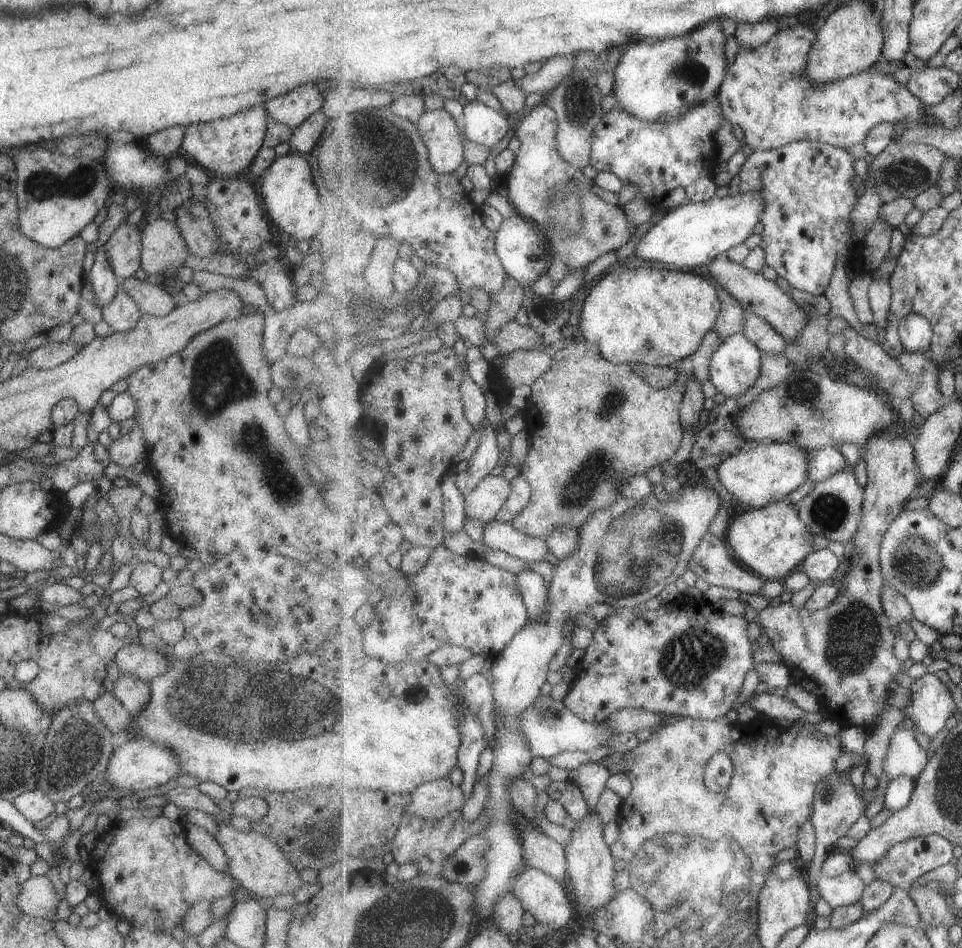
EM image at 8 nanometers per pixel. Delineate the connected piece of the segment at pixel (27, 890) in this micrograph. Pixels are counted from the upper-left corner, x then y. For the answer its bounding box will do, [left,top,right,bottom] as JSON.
[16,876,60,919]

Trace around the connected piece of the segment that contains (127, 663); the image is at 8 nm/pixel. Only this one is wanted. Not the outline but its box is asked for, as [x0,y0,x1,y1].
[115,644,168,684]

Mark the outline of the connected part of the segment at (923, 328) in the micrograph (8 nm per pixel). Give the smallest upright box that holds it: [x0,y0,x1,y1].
[900,314,935,355]

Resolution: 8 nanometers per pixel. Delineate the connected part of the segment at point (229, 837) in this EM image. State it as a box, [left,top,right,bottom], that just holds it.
[216,822,305,899]

